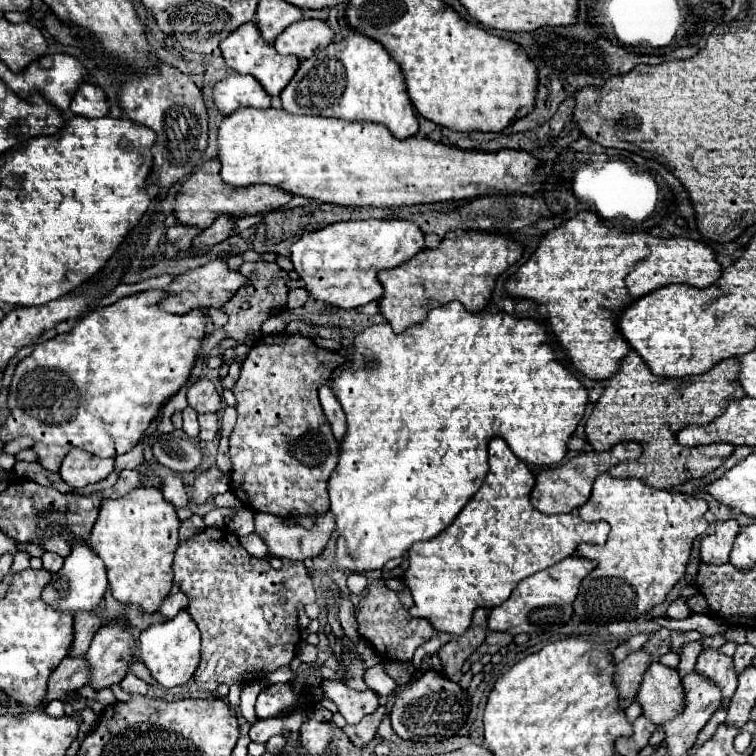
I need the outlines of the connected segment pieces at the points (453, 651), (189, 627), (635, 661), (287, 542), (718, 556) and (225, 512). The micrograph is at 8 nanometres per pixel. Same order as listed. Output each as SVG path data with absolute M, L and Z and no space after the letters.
M486 607L476 609L476 611L474 611L472 625L468 627L468 631L466 631L464 635L448 641L448 643L438 651L438 655L440 655L440 659L442 659L442 665L446 667L446 675L448 675L448 677L456 675L456 673L462 669L464 661L476 651L476 647L484 643L486 633L484 633L482 627L486 627L486 631L488 631L488 613L490 613L490 609L486 609Z
M180 611L174 619L164 623L156 623L140 633L136 657L146 663L152 677L164 687L184 685L192 679L196 665L200 665L200 631L194 619L184 611Z
M638 649L630 653L624 661L618 663L616 671L616 687L620 691L620 707L630 707L630 703L636 699L636 693L640 689L640 677L652 665L652 655L644 649Z
M328 511L316 517L312 529L306 529L300 525L286 527L284 521L276 515L256 513L254 525L256 525L256 535L260 535L266 541L272 557L304 561L304 559L314 559L324 551L330 535L334 533L336 519Z
M734 519L724 521L714 535L706 535L700 543L700 557L708 565L720 565L730 559L734 539L738 535L738 523Z
M216 507L212 513L208 513L206 517L204 517L204 523L207 528L212 527L224 527L224 519L226 517L232 517L232 511L230 508L219 508Z

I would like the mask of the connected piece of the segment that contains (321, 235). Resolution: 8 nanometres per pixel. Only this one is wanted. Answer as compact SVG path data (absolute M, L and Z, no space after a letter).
M368 219L368 221L338 221L318 231L306 233L292 245L292 263L306 289L316 301L338 309L356 309L374 299L380 299L384 289L378 281L378 271L392 269L426 249L422 229L406 219Z

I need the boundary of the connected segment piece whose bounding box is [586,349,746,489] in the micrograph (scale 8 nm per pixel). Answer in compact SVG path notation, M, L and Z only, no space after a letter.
M632 349L628 353L628 357L624 357L624 361L620 365L620 371L614 377L608 379L608 387L604 389L600 401L596 403L592 415L588 417L586 437L596 451L606 451L620 441L640 443L644 447L644 455L638 461L630 463L630 477L642 479L656 489L672 489L672 487L684 485L690 479L700 479L700 477L708 475L710 471L718 469L722 465L722 461L728 459L728 455L732 455L732 451L736 447L728 445L728 443L712 443L712 445L704 445L704 447L684 447L676 441L676 433L680 429L684 429L686 425L704 425L704 423L708 425L710 421L720 417L732 401L738 401L746 395L744 389L738 385L736 369L740 369L740 365L738 365L736 357L732 357L732 359L720 361L714 369L710 369L704 375L682 377L682 379L668 379L668 377L664 379L664 377L656 377L654 373L650 373L648 365Z

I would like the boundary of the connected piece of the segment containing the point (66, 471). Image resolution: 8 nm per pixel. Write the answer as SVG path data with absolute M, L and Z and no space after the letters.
M72 449L60 467L62 479L72 487L86 487L106 479L114 471L114 459L102 459L82 449Z

